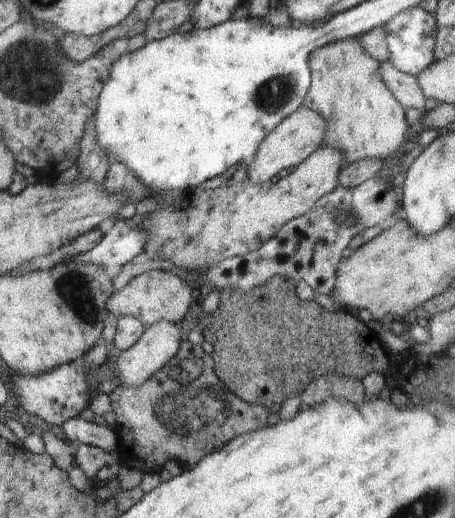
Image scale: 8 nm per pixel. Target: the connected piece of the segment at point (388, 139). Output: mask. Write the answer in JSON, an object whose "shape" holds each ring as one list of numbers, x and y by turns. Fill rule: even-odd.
{"shape":[[345,38,340,40,333,40,317,49,314,49,309,54,309,61,312,82,310,83,309,91,305,96,303,105,306,108,314,109,318,111,326,120,327,120,327,131,326,131,326,139,325,144,331,145,334,148,342,151,342,154,346,157,346,165,351,162,362,160,362,159,380,159,381,161,385,161,387,158,390,158,395,151,397,151,397,155,400,154,398,149,401,149,404,145,404,141,407,138,407,128,409,127,407,120,405,119,405,114,403,112,404,107,396,100,396,97,391,93,391,90,388,88,388,85,385,85,385,82,382,80,380,76,380,62,376,59,373,59,364,49,363,46,359,43,359,38]]}

